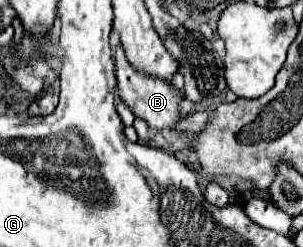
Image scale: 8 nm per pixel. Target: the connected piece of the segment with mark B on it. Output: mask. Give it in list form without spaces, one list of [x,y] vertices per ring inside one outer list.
[[[120,43],[116,45],[116,81],[118,81],[120,99],[130,107],[130,111],[136,117],[144,119],[150,129],[156,129],[156,131],[176,129],[176,125],[182,119],[180,103],[184,99],[184,91],[178,91],[174,85],[170,85],[168,81],[164,81],[160,77],[146,75],[144,71],[138,71],[136,67],[132,67],[130,61],[126,59],[124,47]]]

